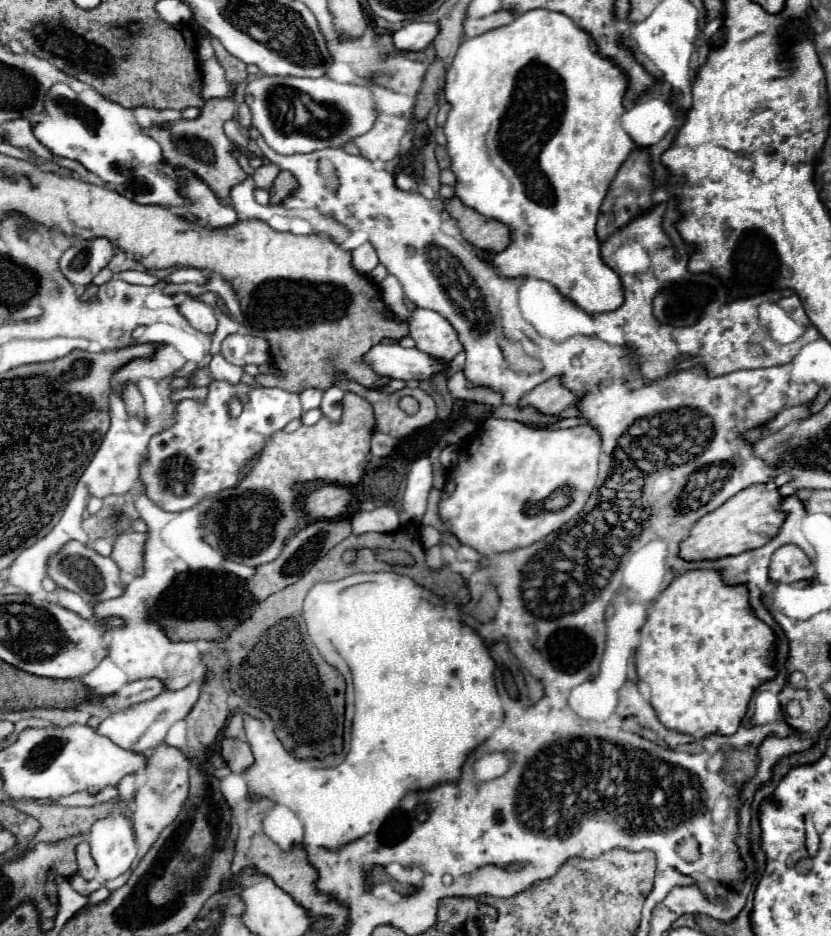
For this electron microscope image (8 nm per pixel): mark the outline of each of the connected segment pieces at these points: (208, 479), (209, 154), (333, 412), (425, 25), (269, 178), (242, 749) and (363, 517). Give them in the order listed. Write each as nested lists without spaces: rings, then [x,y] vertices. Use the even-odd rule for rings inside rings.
[[[213,380],[209,384],[209,394],[205,404],[197,404],[195,400],[181,400],[175,410],[175,422],[167,426],[161,434],[153,436],[149,442],[149,460],[141,468],[141,478],[147,486],[147,494],[153,502],[169,512],[187,510],[197,504],[207,494],[217,494],[225,488],[233,488],[239,482],[239,472],[247,466],[247,462],[259,454],[271,434],[285,428],[291,420],[295,420],[295,394],[285,392],[281,388],[253,388],[245,384],[231,386],[227,382]],[[231,396],[249,396],[249,402],[243,406],[243,414],[233,418],[229,414]]]
[[[213,98],[201,108],[201,114],[197,118],[193,120],[179,118],[163,126],[149,126],[145,128],[145,134],[149,134],[153,140],[159,142],[165,162],[169,162],[177,170],[179,168],[189,170],[195,178],[205,182],[217,194],[219,202],[231,204],[231,188],[247,178],[247,174],[241,170],[233,154],[237,146],[223,132],[225,122],[235,118],[235,114],[237,114],[237,104],[231,98]]]
[[[331,386],[323,394],[323,414],[335,424],[341,420],[341,414],[343,414],[343,406],[341,406],[343,394],[345,392],[339,386]]]
[[[411,22],[393,32],[393,42],[401,50],[425,50],[437,38],[437,22]]]
[[[267,164],[267,166],[261,166],[255,170],[253,174],[253,180],[257,184],[257,188],[261,190],[269,190],[269,186],[273,186],[273,178],[277,178],[281,170],[275,166],[275,164]]]
[[[223,738],[221,752],[223,752],[223,758],[229,762],[229,768],[231,768],[233,774],[243,774],[255,762],[249,744],[247,742],[241,742],[241,740]]]
[[[359,510],[353,514],[351,520],[353,534],[365,534],[365,532],[395,532],[397,528],[391,528],[391,510],[373,510],[365,512]]]

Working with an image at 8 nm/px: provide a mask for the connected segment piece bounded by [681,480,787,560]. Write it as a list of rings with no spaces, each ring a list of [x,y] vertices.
[[[773,480],[745,488],[695,524],[689,540],[681,544],[681,556],[685,560],[711,560],[765,546],[777,536],[777,530],[781,530],[785,522],[787,514],[781,510],[781,502],[783,498],[779,494],[779,486]]]

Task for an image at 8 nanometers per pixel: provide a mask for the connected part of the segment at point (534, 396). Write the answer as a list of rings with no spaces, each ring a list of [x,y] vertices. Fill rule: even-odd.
[[[551,378],[543,384],[539,384],[537,388],[533,388],[531,392],[527,392],[519,406],[535,406],[537,410],[545,412],[545,414],[561,414],[567,406],[577,402],[577,394],[565,390],[565,386],[561,386],[561,378]]]

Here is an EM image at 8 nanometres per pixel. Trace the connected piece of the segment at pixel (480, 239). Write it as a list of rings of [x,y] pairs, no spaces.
[[[459,198],[445,200],[445,210],[459,222],[463,238],[473,246],[487,252],[501,252],[511,244],[509,226],[493,218],[485,218],[477,210],[465,206]]]

